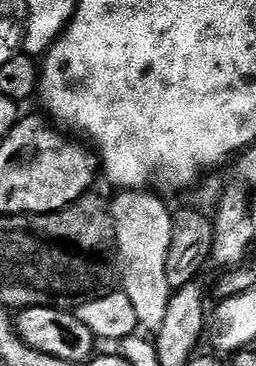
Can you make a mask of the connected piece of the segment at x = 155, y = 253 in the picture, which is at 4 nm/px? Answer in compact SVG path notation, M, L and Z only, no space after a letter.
M121 190L111 200L117 249L120 252L123 290L134 304L140 325L158 331L166 319L174 288L168 281L167 263L171 250L174 218L167 205L147 190Z

